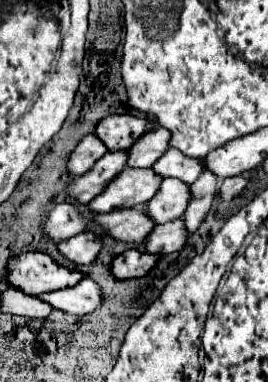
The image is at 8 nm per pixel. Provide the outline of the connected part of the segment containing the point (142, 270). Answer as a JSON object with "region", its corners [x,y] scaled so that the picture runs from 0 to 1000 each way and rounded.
{"region":[[[478,652],[418,678],[410,715],[433,730],[515,730],[537,725],[597,673],[552,673],[552,662],[522,662],[515,652]]]}

